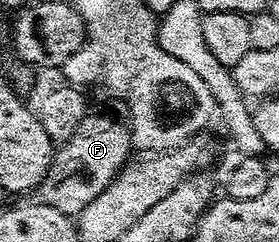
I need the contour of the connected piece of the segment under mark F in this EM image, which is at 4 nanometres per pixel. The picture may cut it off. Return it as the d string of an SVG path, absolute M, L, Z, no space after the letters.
M87 112L86 117L80 119L80 127L72 131L72 139L61 142L55 148L54 158L50 160L48 171L36 190L37 200L48 207L56 207L56 211L60 211L66 217L77 218L78 214L84 211L84 207L88 207L88 203L96 199L96 195L100 195L114 182L131 153L130 126L125 120L117 121L106 113Z

